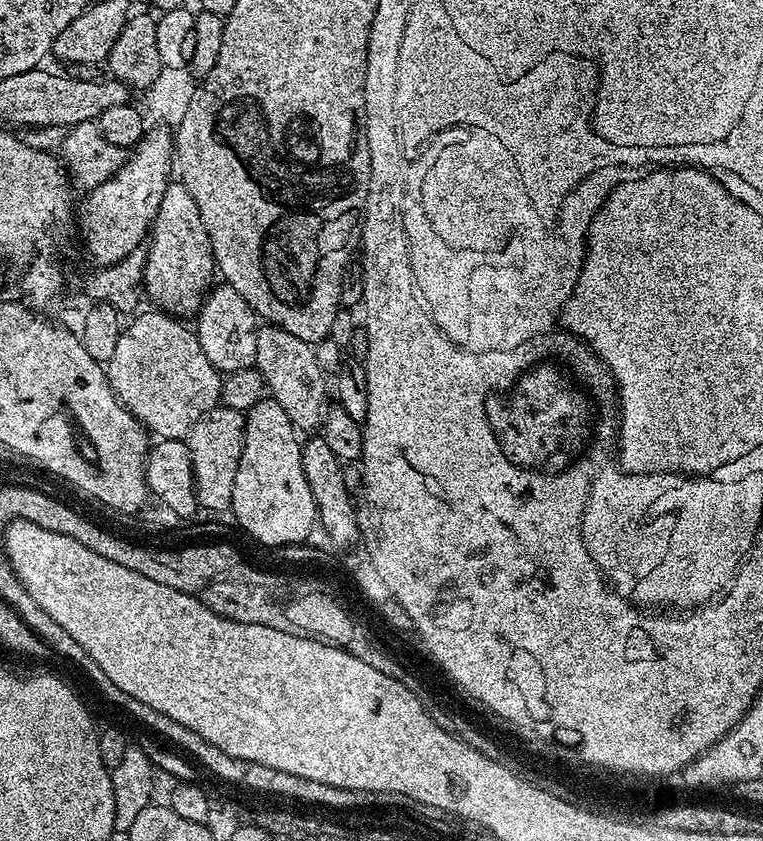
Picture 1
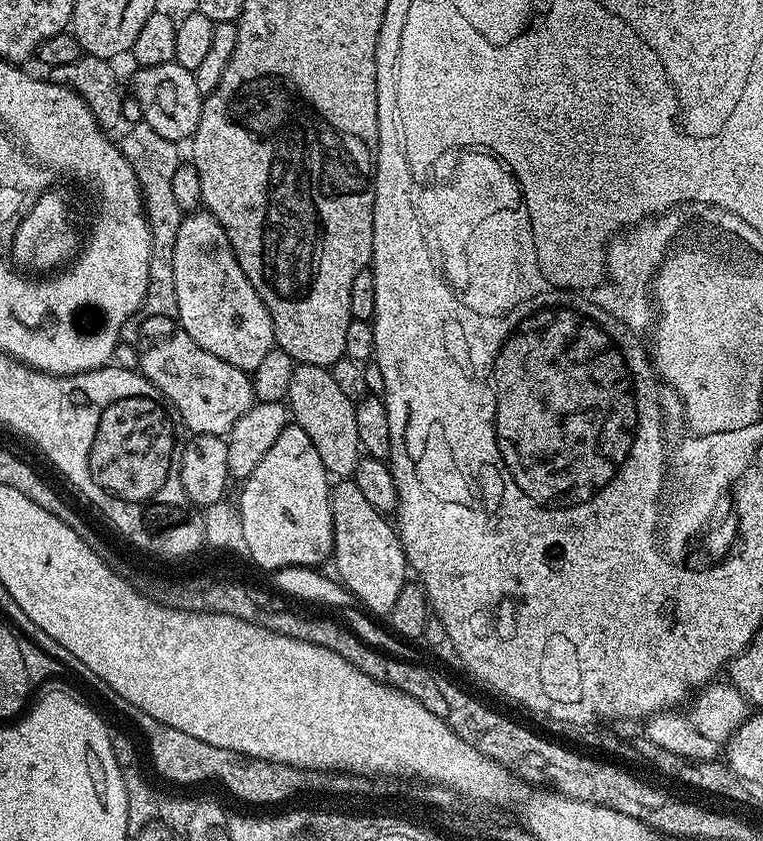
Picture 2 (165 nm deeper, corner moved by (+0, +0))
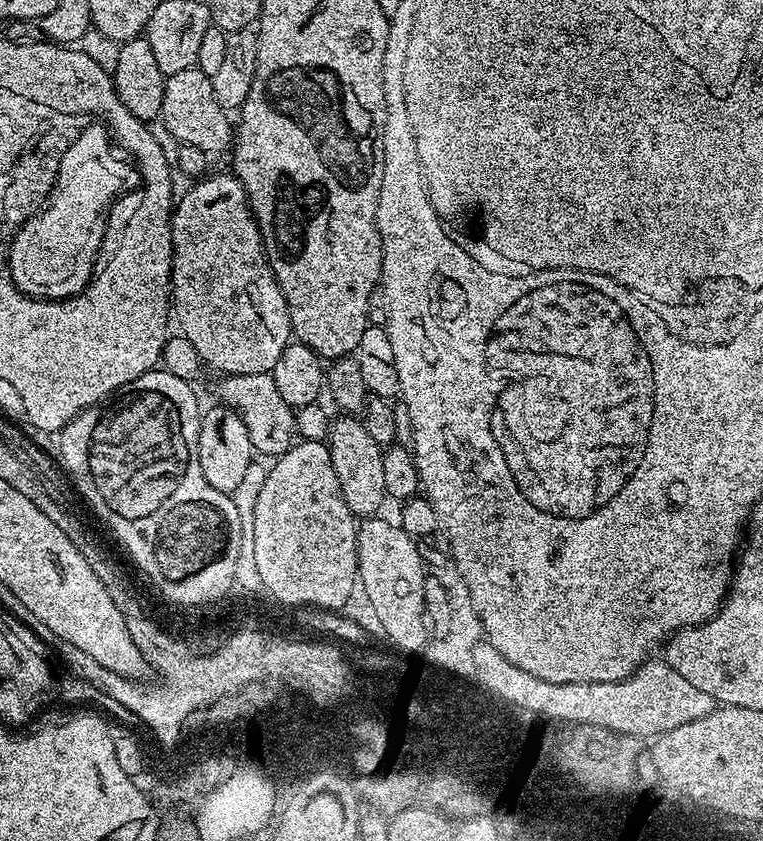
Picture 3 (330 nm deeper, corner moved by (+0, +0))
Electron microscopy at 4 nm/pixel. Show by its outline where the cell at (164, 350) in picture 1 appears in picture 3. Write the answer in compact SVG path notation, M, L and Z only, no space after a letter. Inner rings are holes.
M271 372L245 376L225 375L221 380L224 381L220 384L219 403L242 418L253 449L259 455L261 452L267 458L275 458L292 447L296 436L296 413L282 398L282 394L278 394L278 386L274 386Z

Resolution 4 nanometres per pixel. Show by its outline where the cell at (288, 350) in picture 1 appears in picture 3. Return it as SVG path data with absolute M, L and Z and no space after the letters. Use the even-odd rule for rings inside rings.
M350 414L341 415L340 419L331 423L326 442L330 450L331 465L347 508L358 518L377 515L382 510L380 508L387 495L383 481L383 447L374 442L374 438L366 432L363 421Z

